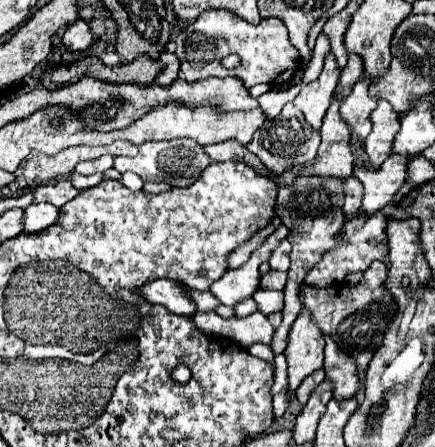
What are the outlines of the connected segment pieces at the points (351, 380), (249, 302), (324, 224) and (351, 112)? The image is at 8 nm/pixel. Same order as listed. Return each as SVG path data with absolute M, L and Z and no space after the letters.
M324 336L324 338L326 338L324 370L326 370L326 376L334 382L334 398L336 400L354 398L362 390L362 380L358 376L356 360L340 352L340 348L336 346L336 342L332 342L330 336Z
M246 298L244 302L238 302L236 306L234 306L234 312L236 312L236 316L248 316L248 314L252 314L252 312L256 312L256 302L252 298Z
M300 176L292 182L292 186L280 186L278 198L276 198L276 216L280 216L282 224L288 226L290 236L288 242L292 244L290 254L290 270L284 292L284 308L282 310L282 324L278 330L274 330L272 336L272 350L274 354L282 354L288 346L288 330L292 328L292 322L300 314L302 303L300 301L300 284L304 282L304 276L320 258L324 252L332 250L338 240L336 236L342 232L346 216L342 212L344 204L344 180L342 178L312 178L312 176Z
M360 78L356 82L352 94L342 102L342 108L340 108L340 114L350 124L352 134L356 134L360 138L366 138L370 134L370 130L372 130L370 114L376 108L376 102L378 102L376 96L370 98L368 86L370 86L370 80Z

